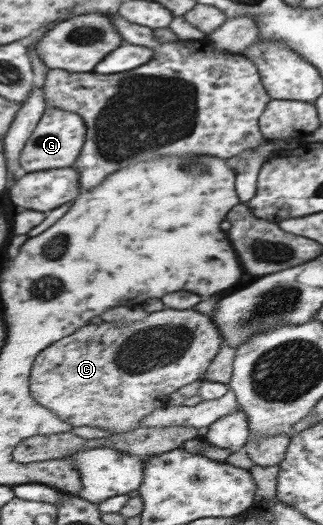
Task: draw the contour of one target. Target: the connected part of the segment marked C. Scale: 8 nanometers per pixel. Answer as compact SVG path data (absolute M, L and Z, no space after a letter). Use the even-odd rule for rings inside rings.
M162 309L149 313L149 317L137 323L89 324L75 334L49 346L35 359L31 374L31 390L34 397L49 410L69 422L74 428L93 426L101 428L106 436L127 434L141 426L141 420L153 410L163 408L172 400L178 388L196 380L205 379L205 368L209 368L221 344L220 332L207 316L198 311ZM187 346L195 350L197 360L179 358Z

